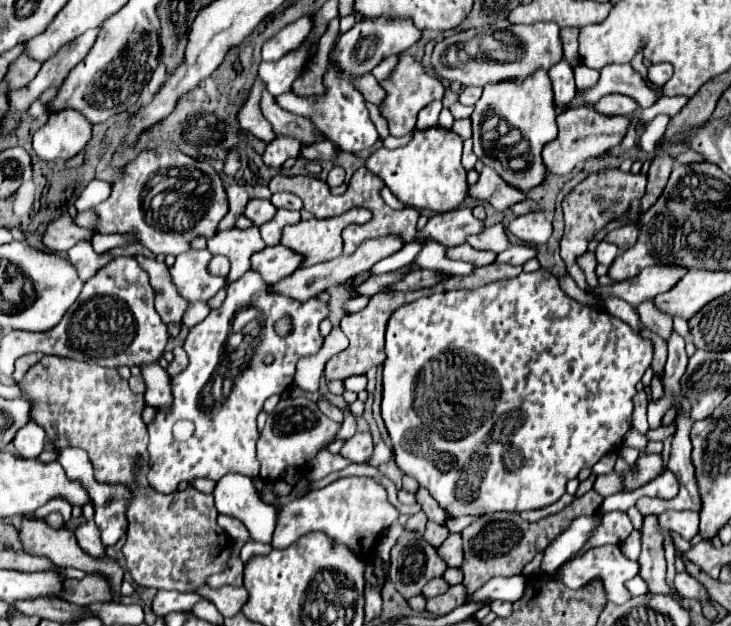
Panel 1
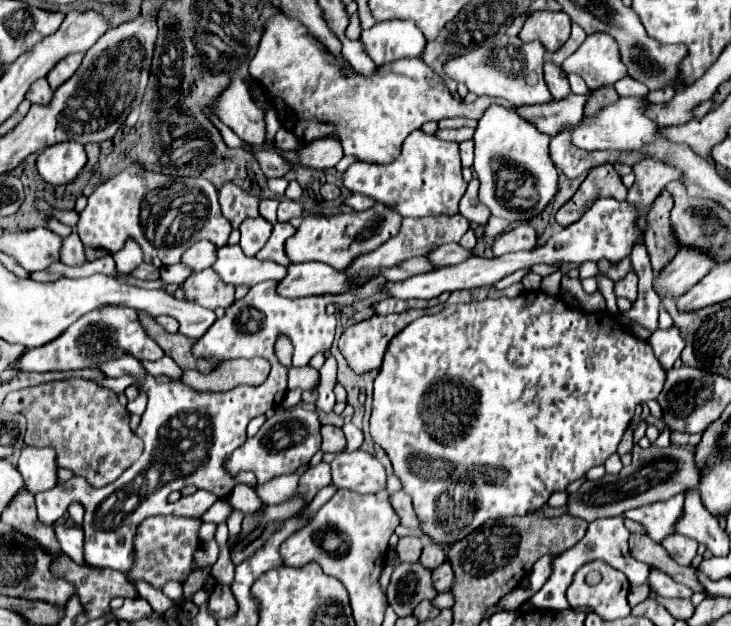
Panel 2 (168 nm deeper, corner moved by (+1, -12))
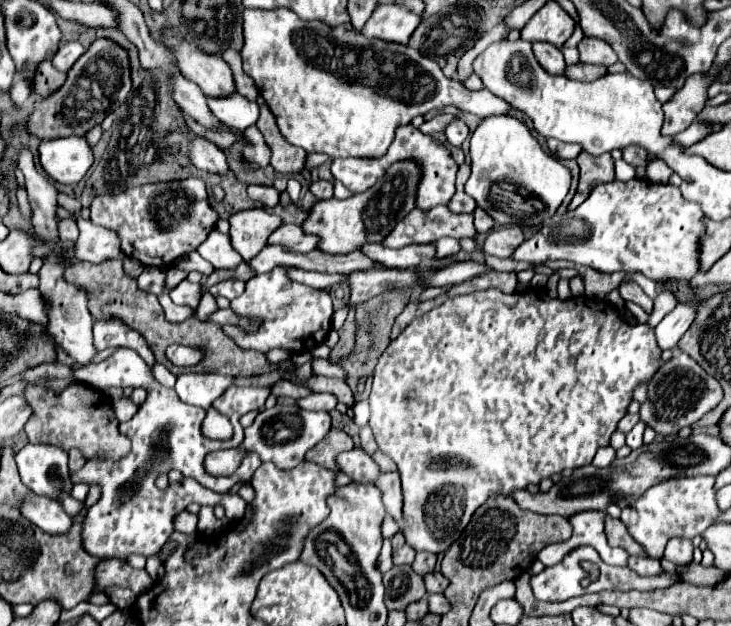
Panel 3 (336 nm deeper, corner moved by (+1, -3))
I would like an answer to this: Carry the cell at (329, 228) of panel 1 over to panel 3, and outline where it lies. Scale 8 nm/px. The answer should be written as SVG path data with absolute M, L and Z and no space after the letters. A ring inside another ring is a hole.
M413 159L393 163L383 179L371 189L349 199L327 199L317 201L311 207L309 217L303 223L303 231L317 235L321 239L321 251L325 253L351 253L361 247L361 243L383 241L393 227L415 207L417 185L421 181L421 167Z

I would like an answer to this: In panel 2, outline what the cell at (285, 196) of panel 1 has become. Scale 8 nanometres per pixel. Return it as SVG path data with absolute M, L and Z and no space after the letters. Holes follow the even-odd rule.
M261 200L261 216L271 224L277 224L277 200Z

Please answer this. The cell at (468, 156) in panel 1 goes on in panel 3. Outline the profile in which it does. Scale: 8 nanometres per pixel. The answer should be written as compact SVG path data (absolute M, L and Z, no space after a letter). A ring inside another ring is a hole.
M455 119L449 123L449 127L445 129L445 135L447 135L447 141L455 147L461 147L461 143L469 137L469 129L467 125L461 121L461 119Z

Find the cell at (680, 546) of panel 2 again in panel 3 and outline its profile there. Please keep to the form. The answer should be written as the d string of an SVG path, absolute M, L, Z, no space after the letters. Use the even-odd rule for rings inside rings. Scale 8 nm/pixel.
M671 539L665 547L665 559L675 565L687 565L693 561L693 545L689 539Z

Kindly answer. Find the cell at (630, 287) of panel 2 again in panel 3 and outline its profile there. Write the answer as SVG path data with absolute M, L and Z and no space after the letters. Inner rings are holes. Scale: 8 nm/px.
M621 283L621 285L619 285L619 293L621 293L621 297L623 297L625 301L633 301L633 303L641 305L647 313L653 311L653 301L639 289L637 283Z

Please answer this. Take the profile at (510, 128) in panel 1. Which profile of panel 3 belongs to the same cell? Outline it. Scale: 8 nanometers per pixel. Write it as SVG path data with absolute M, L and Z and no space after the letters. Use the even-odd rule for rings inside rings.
M491 115L471 135L471 177L465 193L475 199L497 225L541 225L565 201L571 173L555 157L543 153L523 121L509 115Z

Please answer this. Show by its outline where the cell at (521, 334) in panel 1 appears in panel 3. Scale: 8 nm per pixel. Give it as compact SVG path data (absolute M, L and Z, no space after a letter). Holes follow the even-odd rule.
M499 289L487 291L473 291L461 297L447 299L443 305L431 309L423 317L415 319L405 331L389 343L389 347L379 357L375 367L373 387L371 387L371 419L369 425L373 429L375 441L379 449L389 455L401 475L401 489L403 489L403 535L405 541L415 551L429 551L429 553L443 553L447 547L461 535L467 527L473 511L489 499L489 495L507 495L513 489L525 489L527 485L539 485L541 479L553 477L563 469L575 469L589 465L599 447L609 445L611 433L617 429L617 423L625 417L627 407L633 399L633 389L641 381L649 381L661 365L661 349L657 347L653 329L649 325L629 325L611 307L607 301L595 299L551 299L545 289L527 289L523 293L509 293L505 295Z

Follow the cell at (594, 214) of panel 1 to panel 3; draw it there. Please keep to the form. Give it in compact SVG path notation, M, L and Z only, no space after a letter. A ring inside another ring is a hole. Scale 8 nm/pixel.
M581 151L577 155L577 163L581 167L581 179L579 179L579 189L571 201L571 207L579 207L591 193L591 189L595 185L601 183L609 183L615 179L615 171L613 171L613 159L609 153L605 155L589 155L585 151Z

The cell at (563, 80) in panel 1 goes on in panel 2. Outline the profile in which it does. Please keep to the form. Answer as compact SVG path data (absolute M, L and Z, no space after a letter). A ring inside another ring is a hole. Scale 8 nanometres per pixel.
M551 60L545 62L545 82L549 86L549 92L551 92L553 100L563 100L565 96L571 94L567 74L559 66L555 66Z

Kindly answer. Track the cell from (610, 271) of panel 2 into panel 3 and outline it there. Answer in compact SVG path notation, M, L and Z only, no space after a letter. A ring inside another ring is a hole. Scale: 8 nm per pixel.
M579 267L579 277L583 279L585 283L585 295L587 297L593 297L593 299L605 299L609 291L617 289L621 279L625 277L627 273L611 273L611 275L605 275L605 273L599 273L591 267Z

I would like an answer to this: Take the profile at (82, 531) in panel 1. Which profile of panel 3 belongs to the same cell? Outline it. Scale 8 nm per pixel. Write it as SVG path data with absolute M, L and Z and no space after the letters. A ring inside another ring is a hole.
M25 495L19 505L19 513L29 519L33 525L41 527L45 533L65 533L71 527L71 517L63 511L61 503L53 503L53 499L45 499L39 495Z

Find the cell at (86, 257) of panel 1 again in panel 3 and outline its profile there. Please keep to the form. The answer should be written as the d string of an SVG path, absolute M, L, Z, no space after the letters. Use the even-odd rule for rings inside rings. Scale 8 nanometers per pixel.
M59 219L57 221L57 231L59 231L59 237L61 239L73 239L75 241L79 237L77 225L71 219Z

